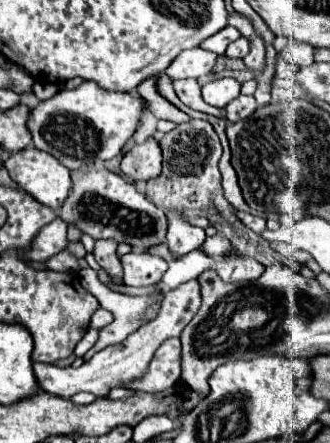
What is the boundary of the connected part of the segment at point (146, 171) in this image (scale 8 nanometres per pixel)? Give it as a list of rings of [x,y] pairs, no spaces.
[[[148,138],[146,142],[136,144],[130,152],[124,154],[120,170],[132,182],[148,182],[152,178],[158,178],[162,172],[162,152],[158,140]]]

